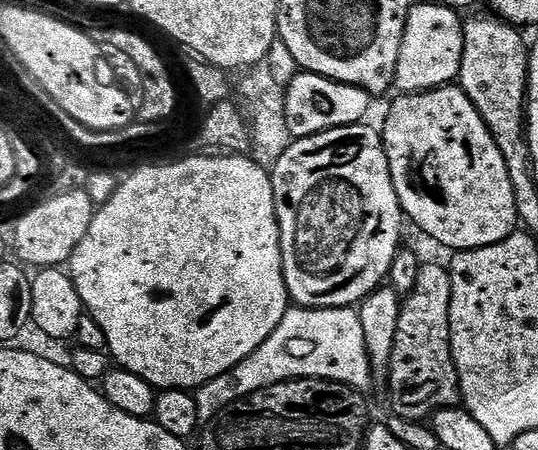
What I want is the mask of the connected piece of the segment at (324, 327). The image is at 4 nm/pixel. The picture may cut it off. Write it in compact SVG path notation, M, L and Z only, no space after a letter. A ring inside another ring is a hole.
M289 307L282 323L278 323L278 327L274 327L274 331L268 336L266 343L262 343L262 347L258 347L258 351L254 351L242 363L230 367L230 371L218 375L218 379L210 379L195 390L198 419L201 423L206 423L210 419L214 419L214 415L218 415L218 411L231 410L235 401L243 402L260 389L277 385L283 381L293 381L299 377L321 377L327 381L337 381L348 385L351 389L367 390L367 385L374 381L374 374L366 351L366 335L362 331L362 319L355 308L302 309Z

